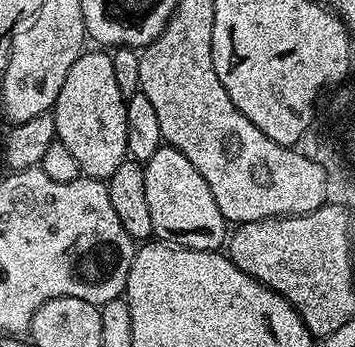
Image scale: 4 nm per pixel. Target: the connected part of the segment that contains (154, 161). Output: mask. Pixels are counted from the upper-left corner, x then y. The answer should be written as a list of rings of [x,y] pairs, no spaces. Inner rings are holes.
[[[164,144],[143,165],[145,175],[145,200],[149,203],[149,216],[153,219],[153,234],[160,242],[174,245],[180,249],[218,250],[224,244],[229,233],[229,223],[221,215],[221,207],[217,207],[217,199],[213,199],[213,191],[209,191],[209,183],[201,179],[197,167],[181,155],[173,146]]]

